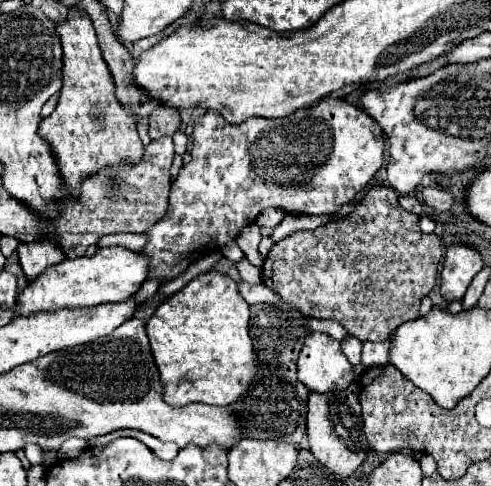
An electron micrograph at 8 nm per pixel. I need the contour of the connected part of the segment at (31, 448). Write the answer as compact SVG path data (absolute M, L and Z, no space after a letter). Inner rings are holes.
M26 445L26 447L24 447L24 453L26 453L26 457L28 457L28 461L30 461L32 465L34 465L34 463L40 463L40 461L46 463L46 455L44 455L42 447L38 447L38 445Z

